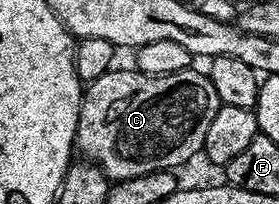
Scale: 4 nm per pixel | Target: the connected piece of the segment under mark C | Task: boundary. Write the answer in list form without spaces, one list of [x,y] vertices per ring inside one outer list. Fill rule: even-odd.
[[[134,67],[117,68],[103,73],[86,86],[83,106],[79,108],[79,126],[75,132],[76,142],[99,141],[98,160],[106,166],[108,178],[124,181],[137,175],[149,175],[149,171],[175,171],[178,165],[185,164],[190,157],[198,158],[203,151],[209,123],[213,123],[213,115],[217,115],[221,104],[210,76],[206,72],[198,73],[195,67],[161,75],[141,73]],[[119,145],[127,149],[127,157],[123,157]]]

